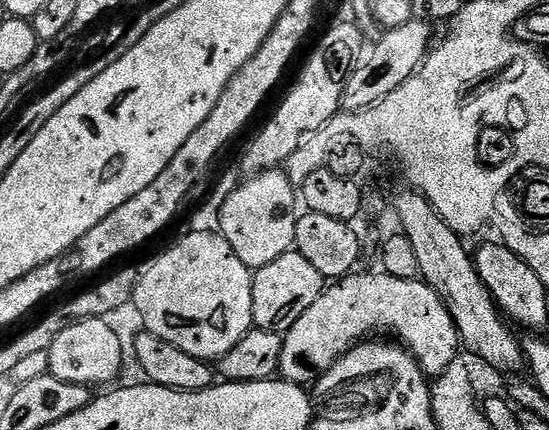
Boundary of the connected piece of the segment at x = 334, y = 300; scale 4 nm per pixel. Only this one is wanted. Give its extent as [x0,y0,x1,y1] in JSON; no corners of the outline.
[279,271,462,386]

